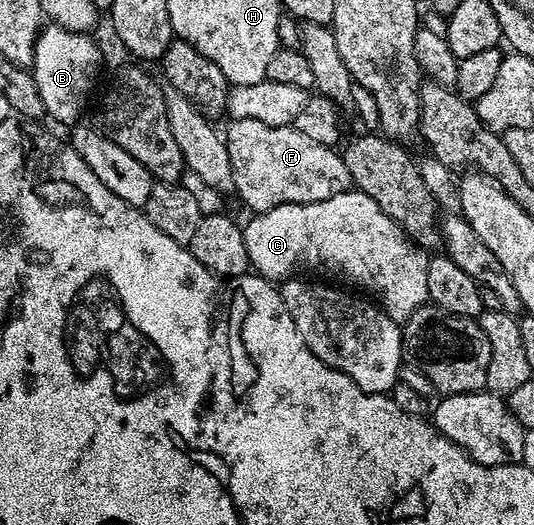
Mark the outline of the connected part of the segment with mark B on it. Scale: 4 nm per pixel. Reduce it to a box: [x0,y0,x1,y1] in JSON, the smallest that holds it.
[32,24,100,126]

